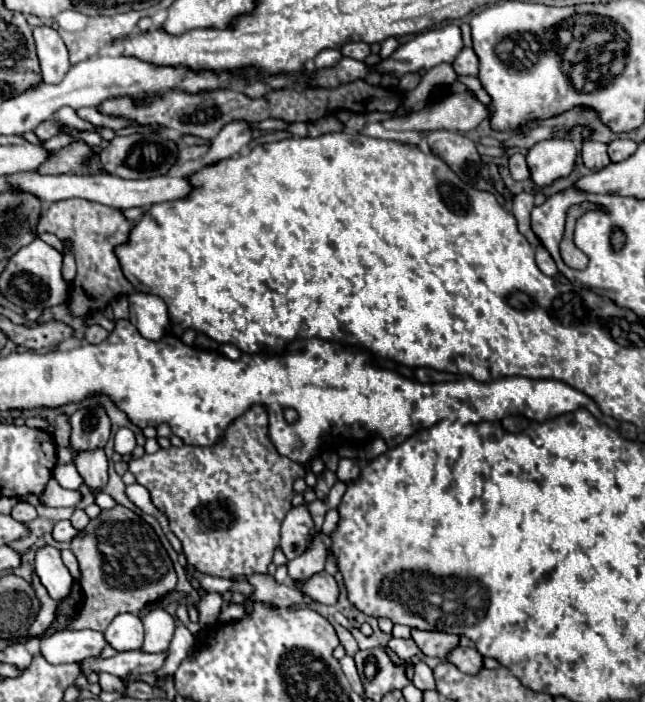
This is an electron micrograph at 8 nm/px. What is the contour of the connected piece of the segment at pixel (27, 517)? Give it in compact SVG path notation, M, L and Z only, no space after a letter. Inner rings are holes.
M18 501L18 505L12 509L10 515L12 515L16 521L28 523L28 521L32 521L32 519L36 517L36 509L34 509L30 503L26 503L26 501Z

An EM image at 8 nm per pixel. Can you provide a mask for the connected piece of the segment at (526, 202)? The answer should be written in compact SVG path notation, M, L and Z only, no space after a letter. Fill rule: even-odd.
M520 193L514 197L514 207L512 207L512 213L518 221L518 231L530 241L532 247L538 247L540 241L538 237L534 235L532 227L530 227L530 211L534 207L534 197L530 193Z

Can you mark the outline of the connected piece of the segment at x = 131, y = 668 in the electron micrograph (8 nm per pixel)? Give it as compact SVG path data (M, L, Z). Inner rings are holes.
M142 649L138 651L124 651L124 653L116 653L110 659L98 659L98 657L90 657L82 661L84 673L88 675L90 671L106 671L118 677L128 677L128 675L142 675L142 673L156 673L162 669L164 661L166 661L168 653L142 653Z

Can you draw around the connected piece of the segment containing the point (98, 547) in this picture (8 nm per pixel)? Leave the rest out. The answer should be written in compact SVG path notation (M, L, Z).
M122 505L106 509L100 513L100 517L92 519L86 525L86 529L80 531L72 539L72 553L76 555L76 559L80 563L80 571L82 571L80 585L84 591L84 605L72 621L74 629L94 629L94 631L104 633L108 629L110 621L118 613L138 613L142 607L164 599L176 587L176 571L174 571L172 561L170 561L166 549L162 547L158 535L142 517L138 517L134 511L130 511Z

